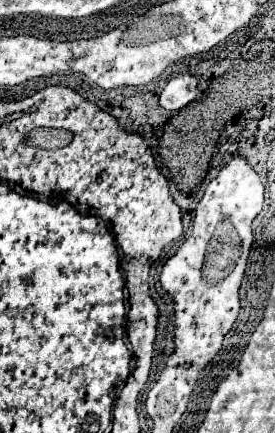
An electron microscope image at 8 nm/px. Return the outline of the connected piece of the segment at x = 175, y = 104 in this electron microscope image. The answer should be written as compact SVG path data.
M187 73L175 75L163 89L159 105L167 111L179 111L199 97L199 79Z

